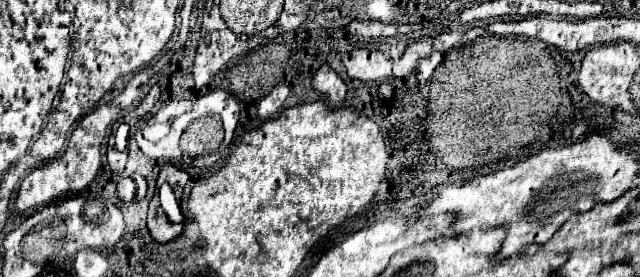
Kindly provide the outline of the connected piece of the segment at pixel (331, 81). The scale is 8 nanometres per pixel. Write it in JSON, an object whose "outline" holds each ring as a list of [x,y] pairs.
{"outline":[[[321,65],[315,71],[315,75],[313,75],[313,87],[317,91],[321,91],[329,99],[329,103],[333,107],[339,105],[345,99],[345,93],[347,93],[345,81],[329,65]]]}

